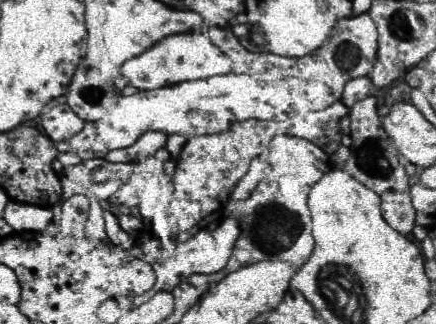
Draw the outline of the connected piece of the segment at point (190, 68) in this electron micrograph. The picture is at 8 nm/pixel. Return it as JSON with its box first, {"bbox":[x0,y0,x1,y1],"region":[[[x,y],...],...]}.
{"bbox":[123,30,231,90],"region":[[[201,30],[167,36],[153,48],[145,50],[143,54],[123,64],[123,76],[129,78],[129,82],[139,90],[153,90],[153,88],[163,88],[185,80],[199,80],[199,78],[209,78],[209,76],[229,74],[229,72],[231,72],[231,60]]]}

